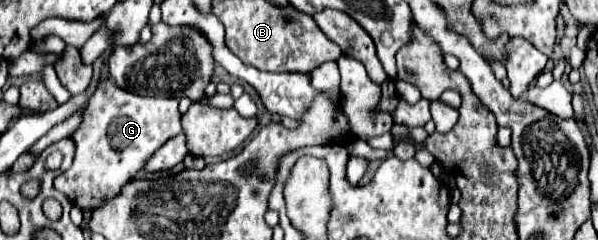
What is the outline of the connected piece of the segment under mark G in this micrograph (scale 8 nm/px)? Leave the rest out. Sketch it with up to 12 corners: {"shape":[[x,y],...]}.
{"shape":[[102,82],[54,186],[94,210],[182,132],[176,98]]}

